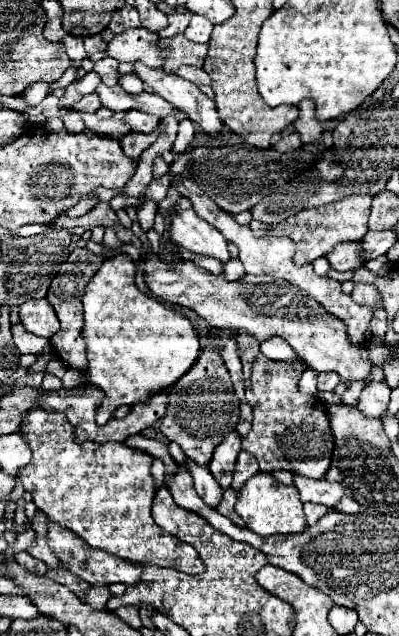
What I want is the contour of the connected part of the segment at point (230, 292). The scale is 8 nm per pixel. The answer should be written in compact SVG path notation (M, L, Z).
M149 255L145 259L145 283L161 301L195 311L213 329L247 331L259 343L271 337L285 339L303 363L315 371L335 371L343 381L367 379L371 373L373 363L369 361L367 347L353 347L345 325L331 317L303 289L287 281L275 281L265 275L245 275L239 281L225 281L193 261L181 261L171 267L157 255Z

